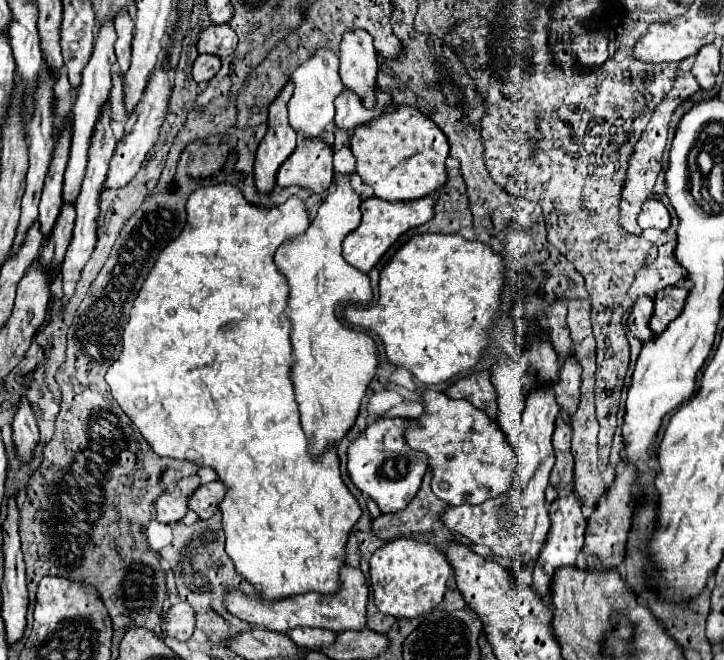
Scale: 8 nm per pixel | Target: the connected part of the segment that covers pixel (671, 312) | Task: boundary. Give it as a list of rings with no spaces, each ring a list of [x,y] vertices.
[[[666,287],[660,289],[654,297],[654,313],[650,319],[650,329],[658,335],[662,333],[674,317],[678,317],[684,309],[684,301],[688,297],[688,289],[684,287]]]

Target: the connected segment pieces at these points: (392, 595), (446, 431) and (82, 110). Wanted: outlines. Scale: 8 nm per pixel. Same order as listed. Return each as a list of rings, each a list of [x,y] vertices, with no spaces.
[[[394,539],[380,547],[370,559],[370,583],[374,591],[376,607],[384,615],[392,617],[420,617],[436,609],[446,593],[446,579],[452,567],[444,553],[430,545],[414,539]]]
[[[428,389],[420,393],[426,413],[416,419],[416,427],[406,431],[406,439],[412,449],[428,455],[428,467],[432,469],[432,491],[450,507],[464,503],[478,505],[506,493],[514,483],[512,465],[516,465],[516,453],[500,427],[482,411],[474,409],[468,401],[448,399],[444,393]]]
[[[106,21],[100,29],[98,29],[98,41],[94,45],[94,53],[90,57],[90,63],[86,65],[84,73],[82,73],[82,85],[74,97],[74,107],[72,107],[72,141],[70,141],[70,157],[68,157],[68,167],[66,167],[66,175],[64,175],[64,193],[62,199],[64,203],[74,205],[74,201],[78,199],[78,191],[82,189],[82,179],[86,175],[86,159],[88,159],[88,147],[90,147],[90,139],[94,133],[94,125],[98,123],[100,115],[102,115],[102,107],[106,105],[106,101],[110,99],[110,89],[112,89],[112,77],[110,77],[110,67],[116,61],[114,57],[114,41],[116,41],[116,31],[114,31],[114,23]]]

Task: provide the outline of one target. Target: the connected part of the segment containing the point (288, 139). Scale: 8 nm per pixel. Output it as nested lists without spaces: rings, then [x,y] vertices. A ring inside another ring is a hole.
[[[288,81],[280,97],[270,105],[268,135],[264,137],[256,153],[254,183],[258,193],[262,195],[274,193],[278,169],[294,153],[294,147],[296,147],[296,133],[288,125],[288,101],[292,97],[292,89],[294,87]]]

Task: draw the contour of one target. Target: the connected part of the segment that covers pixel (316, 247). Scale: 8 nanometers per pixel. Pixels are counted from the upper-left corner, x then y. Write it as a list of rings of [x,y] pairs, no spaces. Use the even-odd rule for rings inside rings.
[[[336,171],[334,185],[310,227],[302,237],[286,241],[276,253],[276,267],[288,279],[290,287],[286,309],[292,325],[290,381],[294,385],[302,429],[312,443],[314,455],[322,453],[328,445],[336,445],[354,425],[360,401],[380,363],[374,339],[364,331],[348,329],[338,317],[344,305],[366,307],[372,301],[368,275],[354,269],[342,257],[342,241],[360,223],[362,199],[352,187],[352,175]]]

